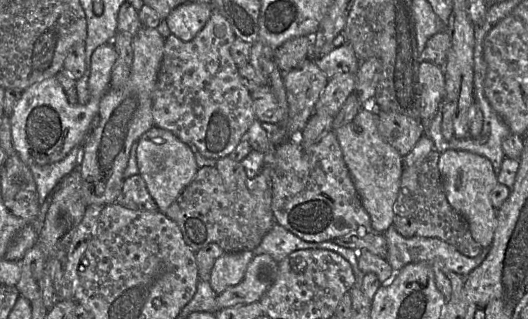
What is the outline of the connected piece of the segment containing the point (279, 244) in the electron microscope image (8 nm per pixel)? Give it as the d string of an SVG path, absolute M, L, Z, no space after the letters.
M276 223L271 230L262 237L261 242L253 252L254 255L269 254L274 260L279 262L292 252L305 249L334 251L350 263L356 277L362 277L363 275L358 266L358 251L342 247L332 241L307 242L278 223Z

